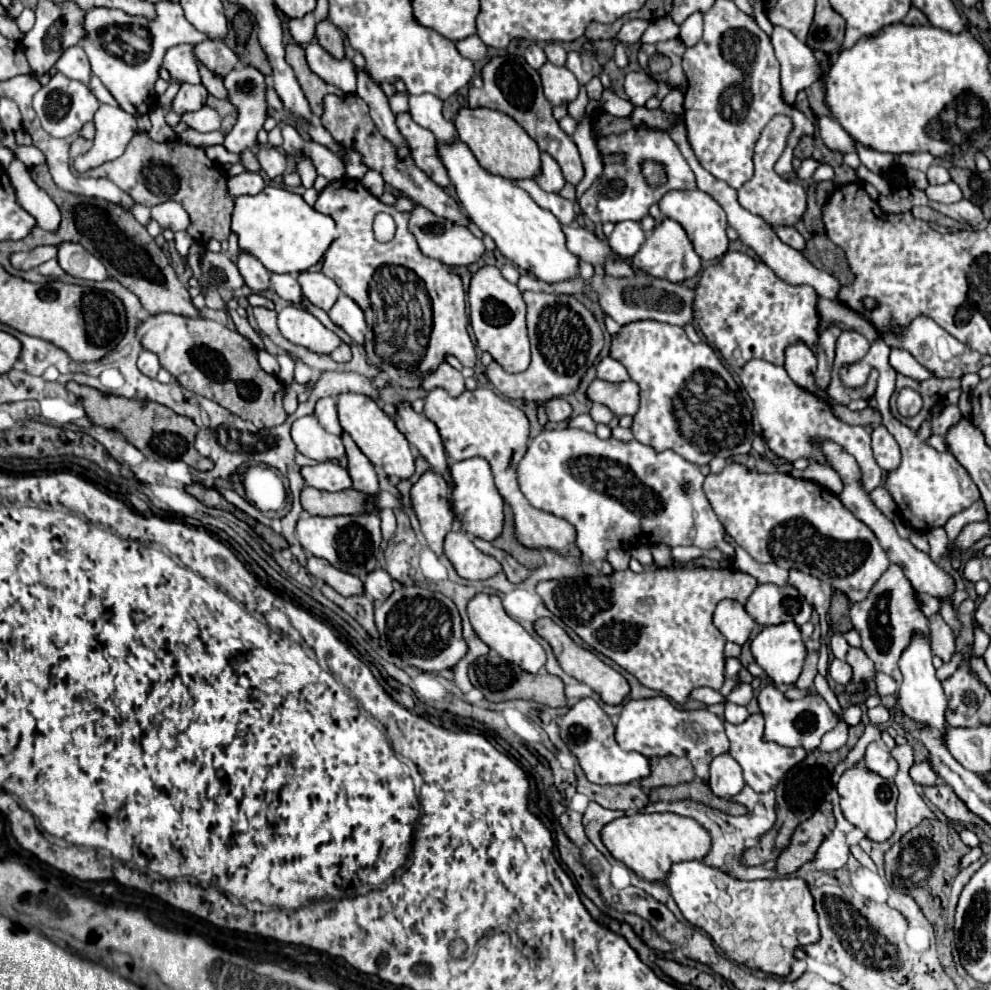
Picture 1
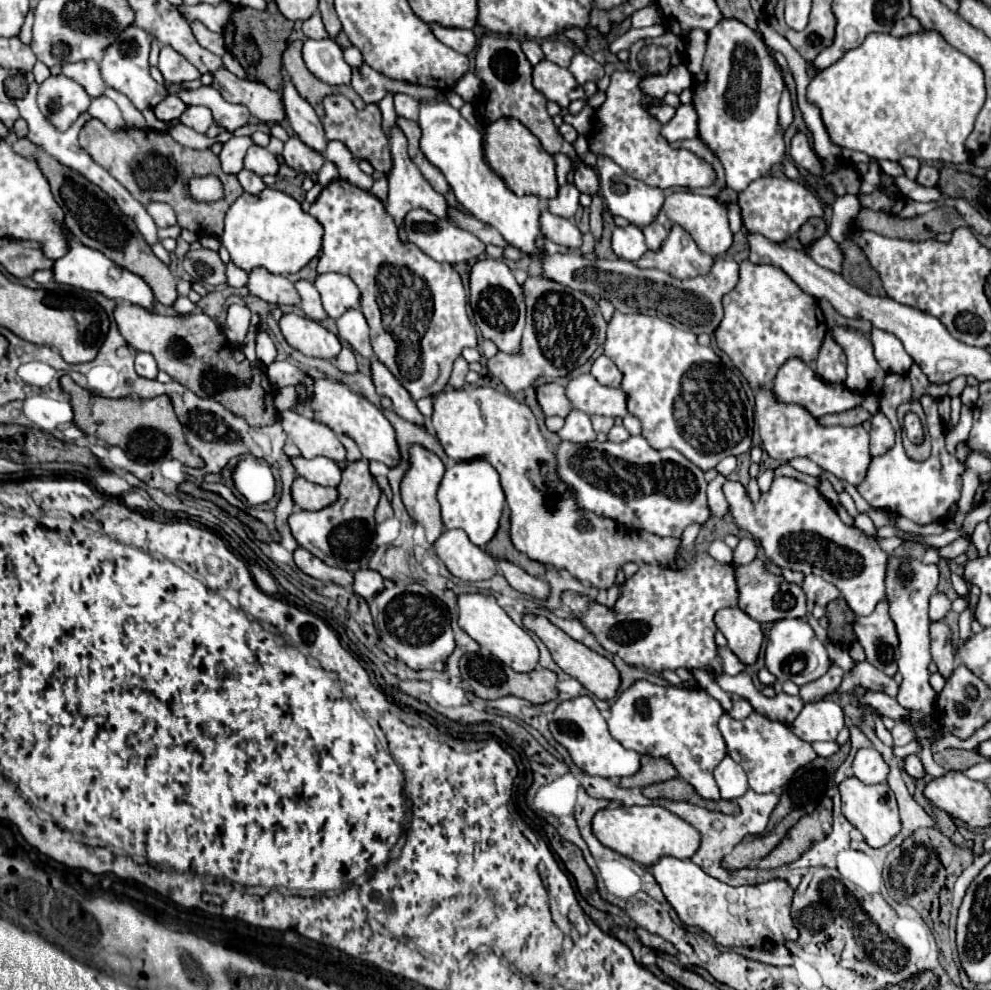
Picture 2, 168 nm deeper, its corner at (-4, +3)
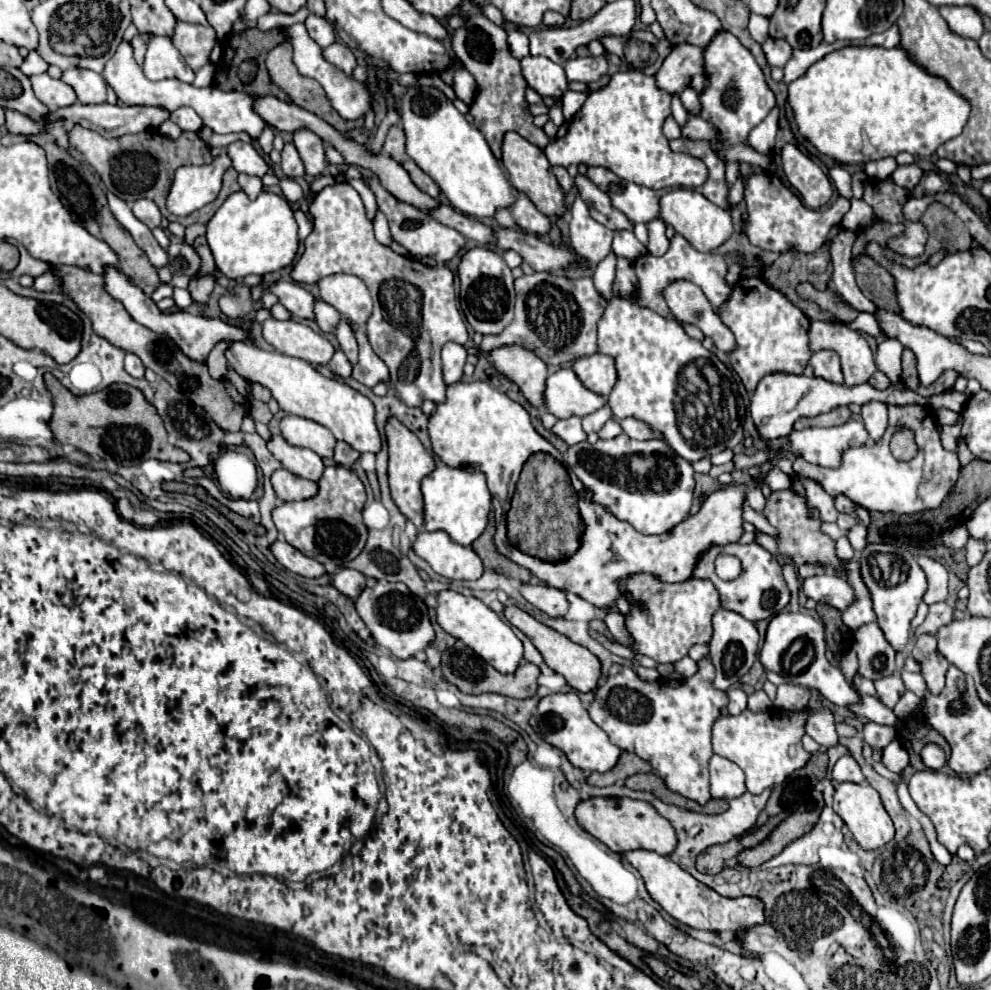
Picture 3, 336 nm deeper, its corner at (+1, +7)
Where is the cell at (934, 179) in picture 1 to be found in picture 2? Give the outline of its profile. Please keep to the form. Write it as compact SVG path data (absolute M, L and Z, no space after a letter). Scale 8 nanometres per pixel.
M923 163L921 169L919 169L919 173L917 173L917 179L915 179L915 181L917 181L919 185L923 185L923 187L933 187L933 185L937 185L937 181L939 181L939 171L937 171L935 167Z

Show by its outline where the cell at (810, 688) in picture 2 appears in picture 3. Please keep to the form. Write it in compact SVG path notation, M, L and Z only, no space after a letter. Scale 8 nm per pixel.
M784 683L778 687L778 695L776 695L774 705L782 711L804 711L808 707L808 701L810 701L808 687Z

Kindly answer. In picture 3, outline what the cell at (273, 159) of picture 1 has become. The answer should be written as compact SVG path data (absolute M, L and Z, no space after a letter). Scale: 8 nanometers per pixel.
M236 141L228 147L228 155L232 157L232 167L238 173L248 173L256 177L264 177L268 171L266 161L260 157L260 153L252 147L252 143Z

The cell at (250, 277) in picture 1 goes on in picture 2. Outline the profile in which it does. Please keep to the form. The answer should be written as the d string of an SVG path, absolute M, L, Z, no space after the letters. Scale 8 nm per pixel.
M255 269L249 273L249 293L267 301L273 307L279 305L299 305L301 297L297 297L297 289L293 281L283 275L273 275L265 269Z

